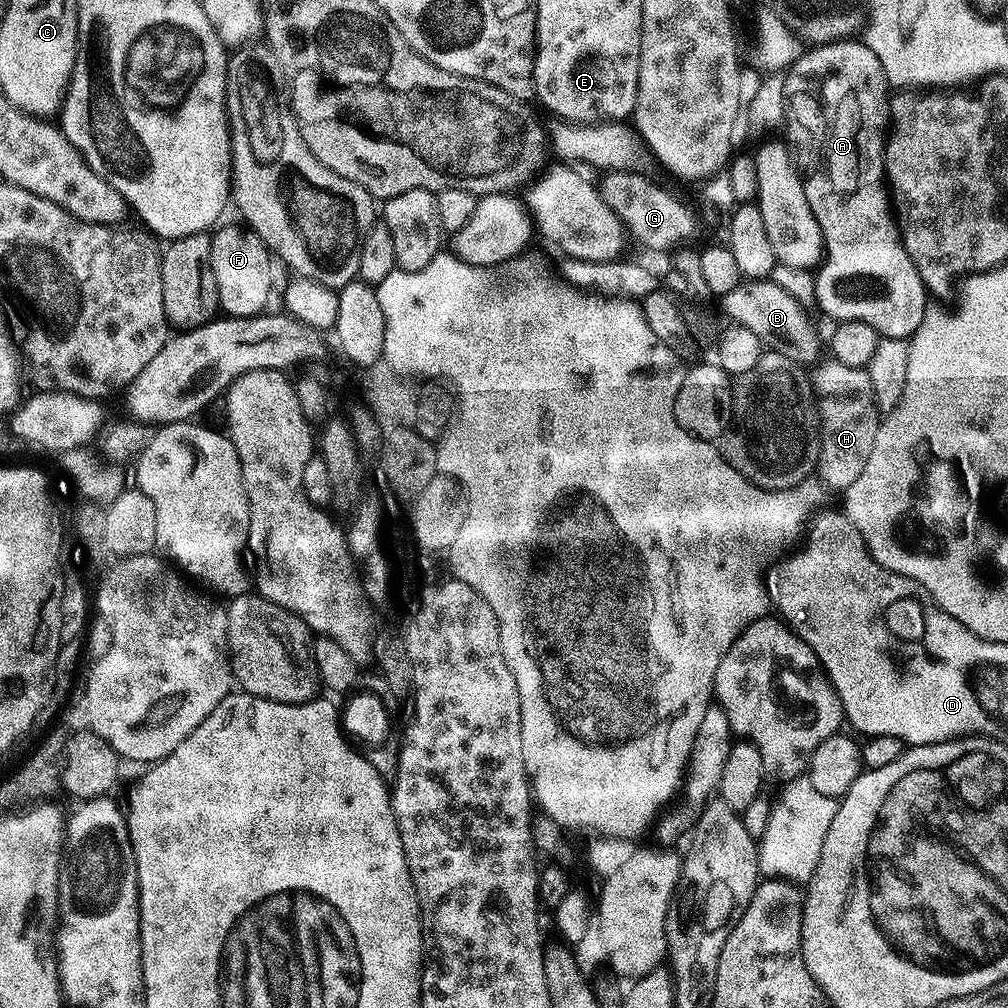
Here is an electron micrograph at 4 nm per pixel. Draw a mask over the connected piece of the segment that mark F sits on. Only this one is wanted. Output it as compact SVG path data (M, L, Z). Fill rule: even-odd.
M236 224L217 227L214 232L212 269L214 282L218 286L218 298L221 300L219 311L224 316L258 316L267 309L264 307L272 296L274 257L262 238L258 238L247 227Z

